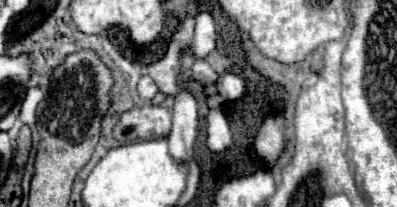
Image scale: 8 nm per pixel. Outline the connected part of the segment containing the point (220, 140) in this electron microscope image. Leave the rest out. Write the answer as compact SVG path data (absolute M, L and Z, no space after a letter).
M210 109L208 113L208 137L206 137L210 151L224 151L232 143L232 133L228 121L220 109Z

